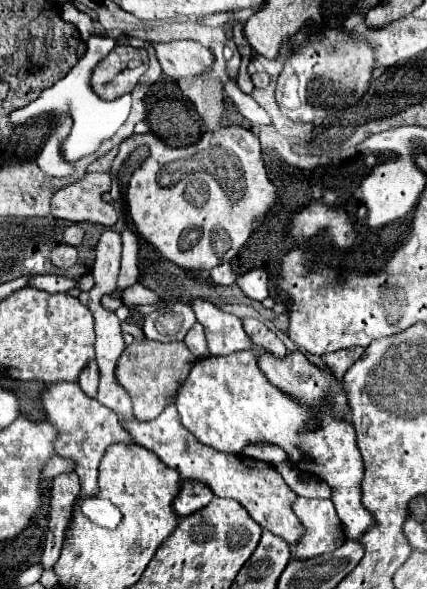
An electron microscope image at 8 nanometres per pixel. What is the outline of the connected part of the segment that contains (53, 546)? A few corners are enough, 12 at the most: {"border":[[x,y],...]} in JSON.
{"border":[[61,473],[51,487],[49,533],[41,555],[51,569],[63,547],[79,493],[77,473]]}

